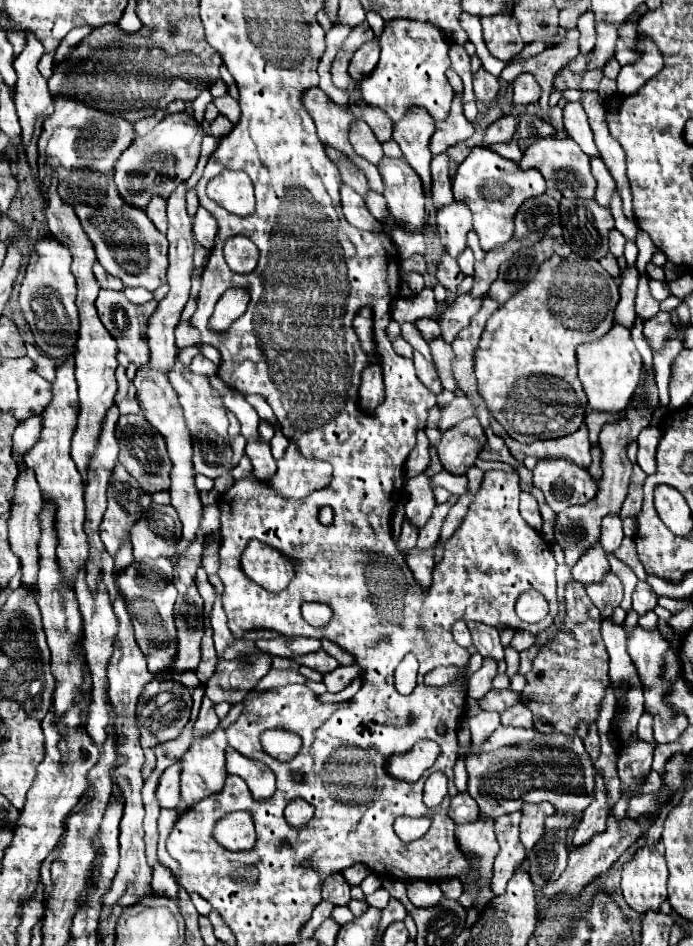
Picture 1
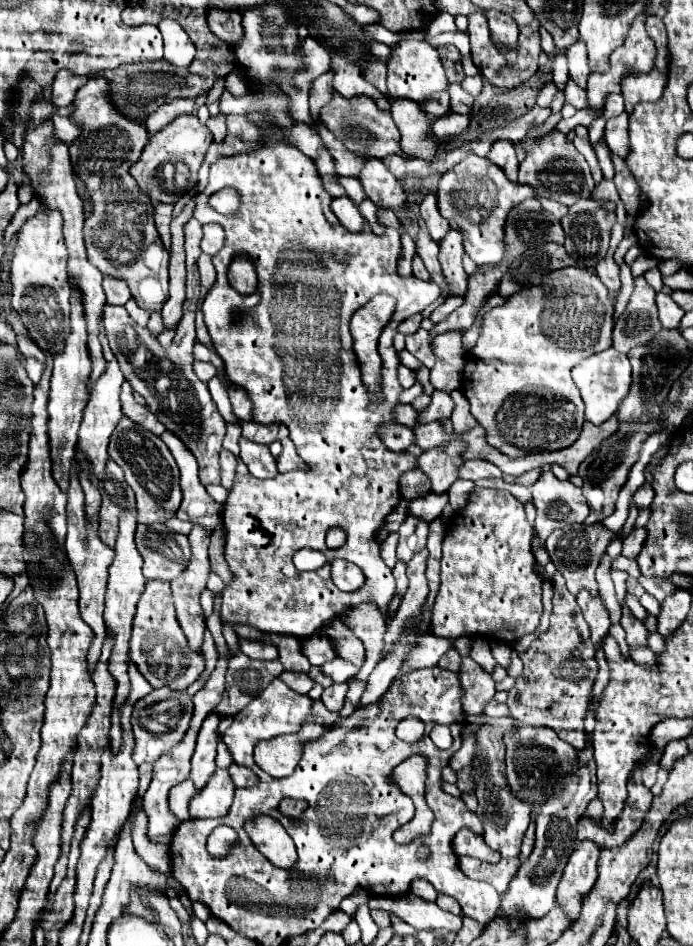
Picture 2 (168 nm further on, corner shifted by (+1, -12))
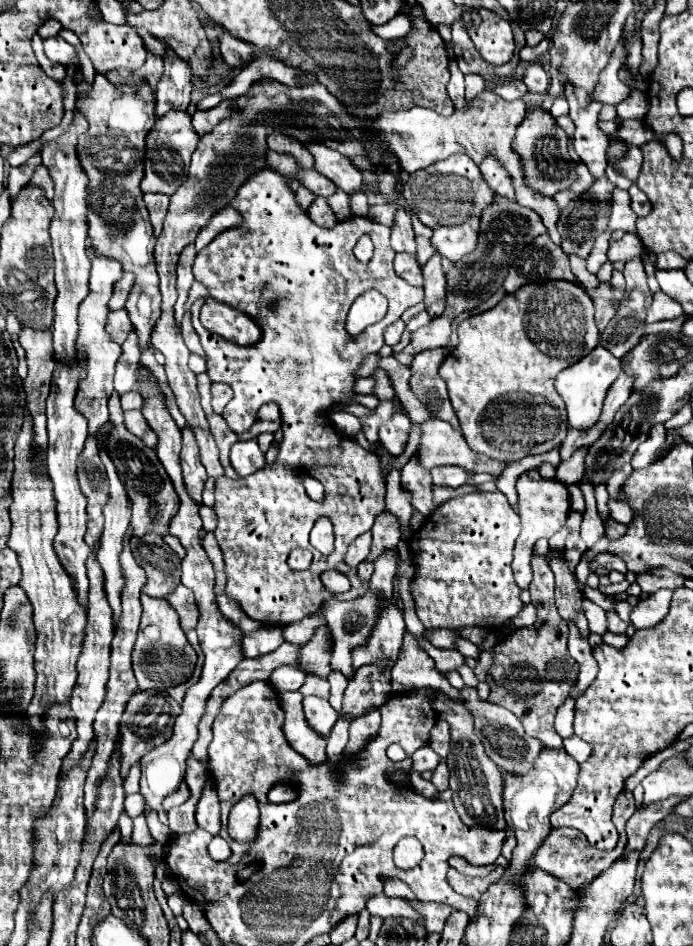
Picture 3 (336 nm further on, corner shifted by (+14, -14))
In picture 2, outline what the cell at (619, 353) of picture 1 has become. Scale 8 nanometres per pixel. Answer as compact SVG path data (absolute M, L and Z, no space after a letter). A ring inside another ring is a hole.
M608 348L600 354L594 354L586 360L582 360L578 366L572 368L572 378L576 382L576 386L580 388L580 394L582 394L582 400L586 404L586 418L600 426L602 422L606 422L620 406L620 402L626 398L628 390L630 390L630 362L628 362L628 356L614 350L614 348Z

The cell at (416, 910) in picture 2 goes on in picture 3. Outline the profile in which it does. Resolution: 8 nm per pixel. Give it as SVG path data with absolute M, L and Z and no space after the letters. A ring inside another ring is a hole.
M377 894L377 896L371 896L367 900L367 910L369 910L369 914L381 916L381 918L389 918L389 916L413 916L413 920L417 920L419 924L423 924L421 916L403 898L389 898L385 894Z

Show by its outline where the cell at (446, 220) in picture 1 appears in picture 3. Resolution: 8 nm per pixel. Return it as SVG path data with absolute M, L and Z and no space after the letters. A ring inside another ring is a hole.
M435 254L423 266L423 290L425 290L425 310L431 318L439 318L445 310L445 274L441 270L441 256Z

